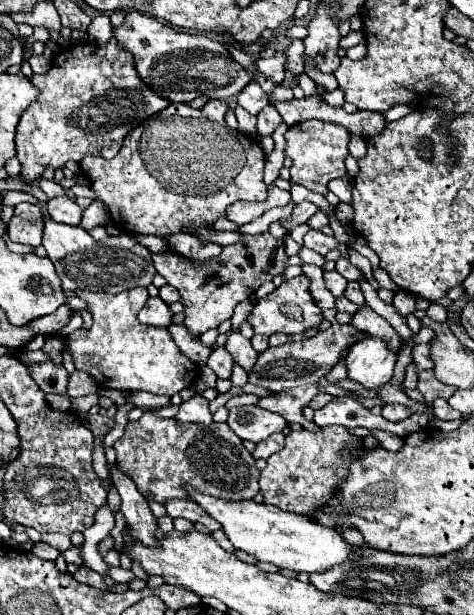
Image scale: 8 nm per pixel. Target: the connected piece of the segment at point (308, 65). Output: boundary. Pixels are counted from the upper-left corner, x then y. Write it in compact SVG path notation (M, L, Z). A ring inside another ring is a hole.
M304 53L304 72L317 84L327 91L338 87L337 80L333 74L323 74L316 67L316 63Z

